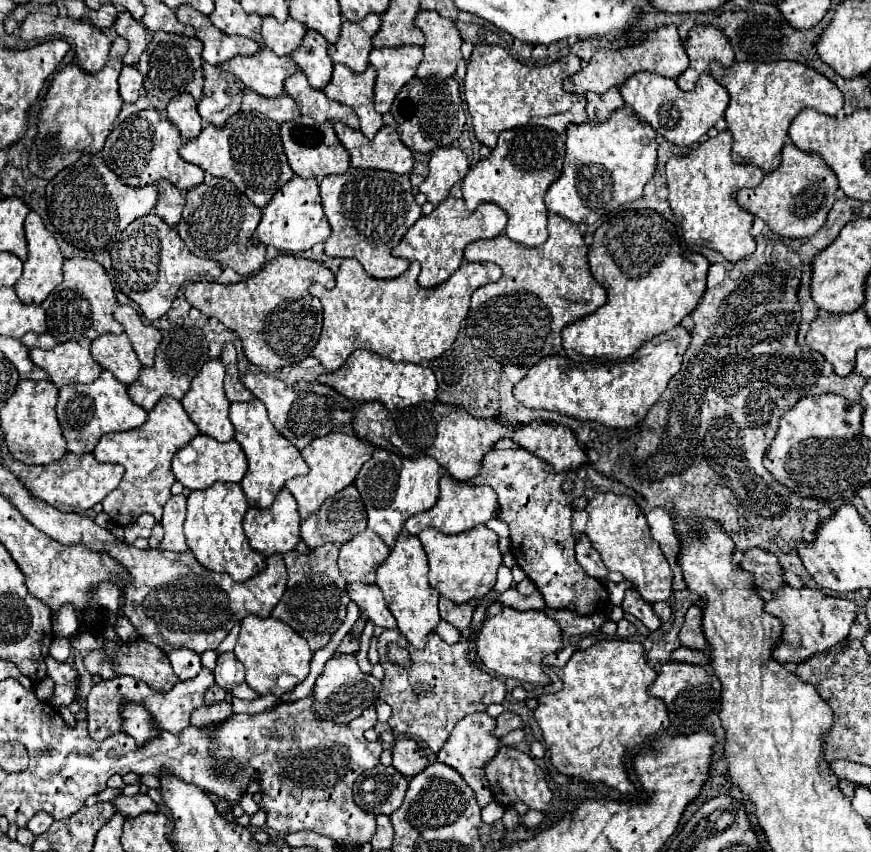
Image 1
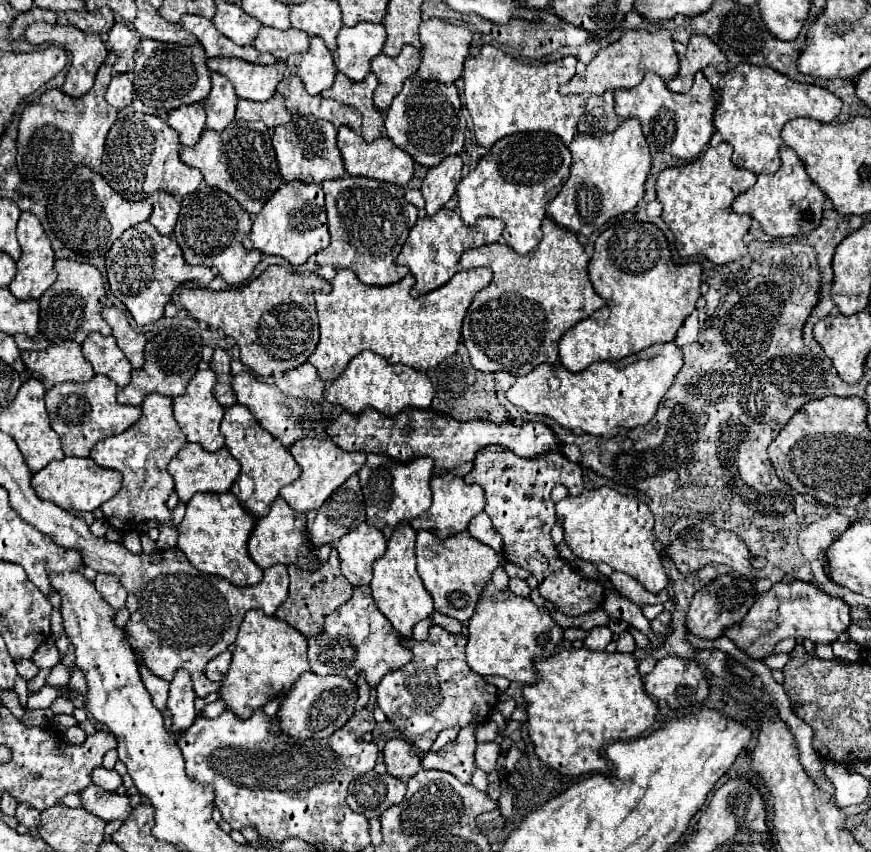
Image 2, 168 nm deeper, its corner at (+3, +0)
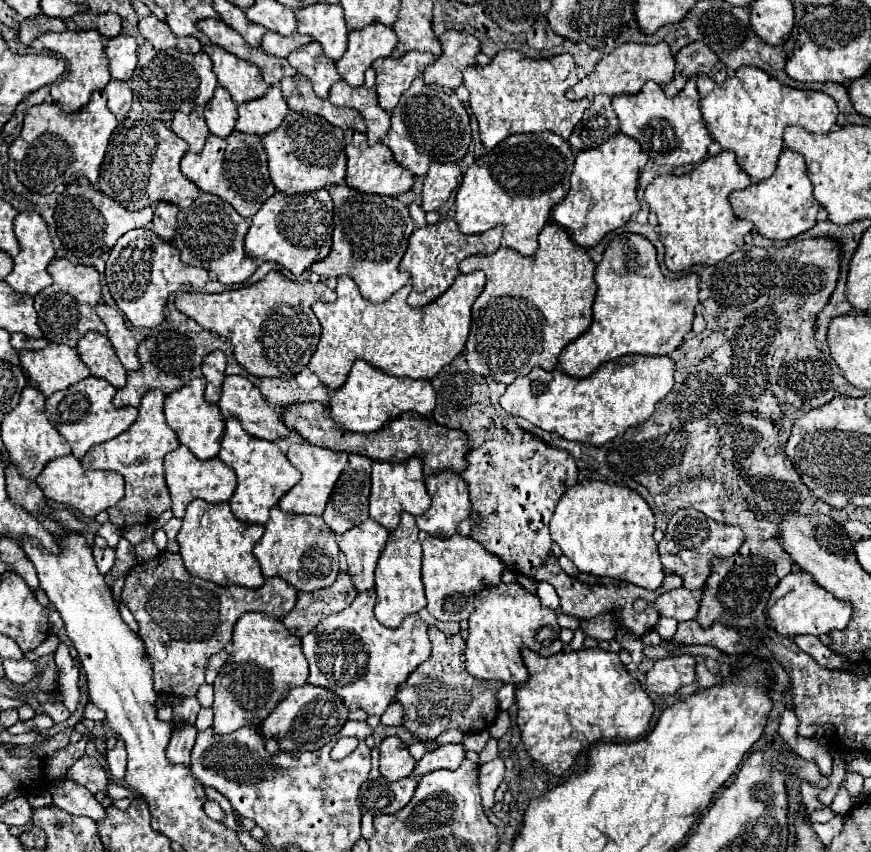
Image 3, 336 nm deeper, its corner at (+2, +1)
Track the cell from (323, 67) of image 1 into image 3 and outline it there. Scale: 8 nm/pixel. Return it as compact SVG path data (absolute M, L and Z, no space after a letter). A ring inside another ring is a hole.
M311 42L305 48L299 48L287 56L289 64L303 76L313 82L313 90L317 96L327 98L329 88L341 80L339 72L335 70L335 62L329 60L319 42Z

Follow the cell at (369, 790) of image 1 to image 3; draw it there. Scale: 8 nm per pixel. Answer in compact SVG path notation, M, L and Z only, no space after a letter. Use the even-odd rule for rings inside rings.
M385 778L365 780L359 788L359 808L363 812L393 814L401 810L415 792L417 782L413 778L403 778L399 782L389 782Z

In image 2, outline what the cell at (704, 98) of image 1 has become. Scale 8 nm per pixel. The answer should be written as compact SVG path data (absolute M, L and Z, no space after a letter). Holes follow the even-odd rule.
M648 71L640 85L632 89L616 89L614 99L616 99L616 115L620 119L628 117L640 119L648 145L664 153L668 151L674 157L694 159L704 151L714 133L712 115L716 107L716 95L702 73L696 73L694 85L688 93L670 93L666 89L666 83L658 75Z

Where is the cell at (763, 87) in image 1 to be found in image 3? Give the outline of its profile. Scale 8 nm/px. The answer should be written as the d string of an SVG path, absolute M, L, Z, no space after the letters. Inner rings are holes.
M741 66L725 82L717 84L709 76L697 76L703 120L721 148L735 152L737 164L755 180L775 174L777 158L783 150L783 130L787 126L803 126L809 132L827 134L837 122L837 104L825 92L799 90L781 84L767 72L753 66Z

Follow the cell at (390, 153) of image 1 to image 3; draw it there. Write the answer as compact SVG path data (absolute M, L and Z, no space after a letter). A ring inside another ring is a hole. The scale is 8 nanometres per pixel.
M345 130L345 154L347 154L347 186L381 196L399 196L413 186L413 172L393 158L393 152L383 144L377 142L373 146L367 144L367 136L357 130Z

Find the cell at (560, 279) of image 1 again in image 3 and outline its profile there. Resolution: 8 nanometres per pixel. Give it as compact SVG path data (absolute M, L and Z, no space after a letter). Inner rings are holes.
M555 222L545 224L541 230L535 256L525 258L501 246L493 254L473 254L461 260L459 272L473 270L487 274L485 288L471 310L473 320L463 350L475 374L513 384L513 380L527 376L535 366L553 370L559 352L591 324L591 306L597 290L593 282L595 262Z

